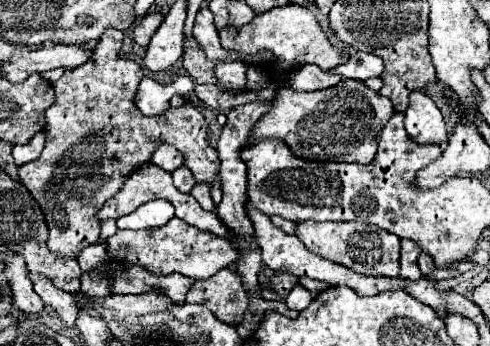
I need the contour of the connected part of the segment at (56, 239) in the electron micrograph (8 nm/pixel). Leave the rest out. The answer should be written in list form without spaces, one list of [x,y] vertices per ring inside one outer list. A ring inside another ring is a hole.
[[[105,30],[101,38],[97,40],[97,46],[93,50],[93,56],[81,64],[79,68],[65,70],[65,74],[53,84],[55,88],[55,102],[45,110],[47,120],[47,144],[41,152],[41,156],[33,162],[27,162],[19,168],[19,180],[21,184],[31,192],[31,196],[39,202],[47,228],[47,248],[61,258],[77,258],[85,246],[99,242],[99,218],[97,212],[103,208],[103,204],[113,198],[125,184],[131,172],[139,170],[141,166],[151,162],[153,152],[161,144],[170,144],[185,156],[185,166],[195,174],[195,180],[199,184],[213,184],[215,176],[219,176],[219,154],[215,148],[207,142],[207,122],[203,114],[185,102],[179,108],[169,108],[161,116],[145,116],[137,110],[133,98],[135,98],[135,84],[141,82],[143,70],[137,62],[121,60],[119,48],[123,44],[123,32],[121,30]]]

